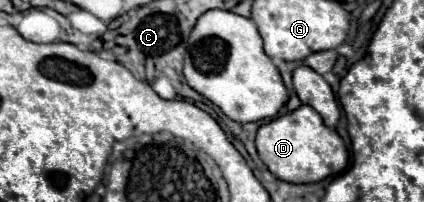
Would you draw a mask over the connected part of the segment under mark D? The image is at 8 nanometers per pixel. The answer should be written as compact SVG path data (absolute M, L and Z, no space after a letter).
M302 104L294 112L262 124L256 134L256 148L266 168L276 178L292 184L320 182L328 176L342 174L348 166L348 150L344 146L344 140L336 130L324 126L320 114L306 104Z

